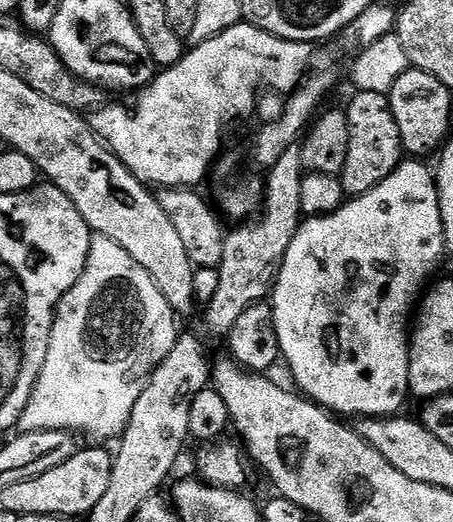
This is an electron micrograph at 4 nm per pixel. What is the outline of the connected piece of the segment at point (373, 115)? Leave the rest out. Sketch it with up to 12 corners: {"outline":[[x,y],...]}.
{"outline":[[388,96],[346,104],[348,197],[386,181],[406,155]]}

